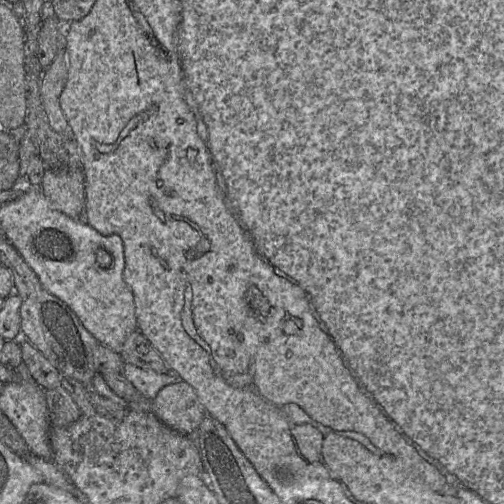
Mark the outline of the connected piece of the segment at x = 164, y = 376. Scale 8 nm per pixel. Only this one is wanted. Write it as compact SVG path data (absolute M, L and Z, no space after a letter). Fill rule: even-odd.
M125 363L122 375L147 399L152 400L165 386L177 382L174 372L157 373Z

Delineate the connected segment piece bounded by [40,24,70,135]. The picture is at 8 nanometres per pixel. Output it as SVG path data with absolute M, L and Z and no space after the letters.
M61 26L57 38L57 54L52 64L44 70L41 82L41 99L51 128L65 135L70 127L61 109L59 97L68 78L68 65L66 53L66 26Z

